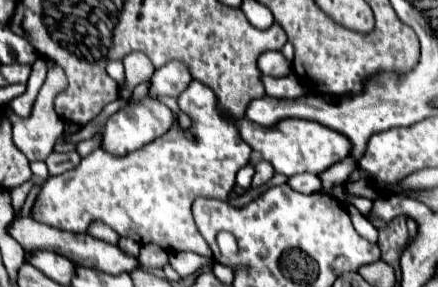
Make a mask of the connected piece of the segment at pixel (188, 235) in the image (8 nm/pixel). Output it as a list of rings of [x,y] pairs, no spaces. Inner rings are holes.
[[[192,81],[190,87],[178,97],[180,112],[188,113],[192,119],[190,129],[182,129],[179,123],[174,124],[166,135],[154,139],[138,151],[128,155],[112,155],[102,147],[96,147],[80,165],[72,171],[66,171],[58,177],[48,177],[42,185],[42,191],[32,207],[32,217],[56,229],[66,229],[72,233],[86,233],[88,223],[100,219],[110,225],[120,237],[136,239],[138,243],[156,243],[168,251],[192,251],[202,257],[212,257],[212,251],[204,237],[198,233],[192,219],[192,203],[198,197],[228,201],[228,195],[236,183],[236,171],[250,161],[250,147],[238,135],[234,119],[218,107],[214,91],[200,81]]]

